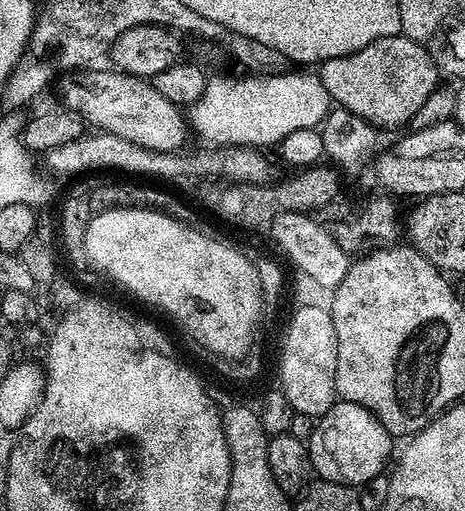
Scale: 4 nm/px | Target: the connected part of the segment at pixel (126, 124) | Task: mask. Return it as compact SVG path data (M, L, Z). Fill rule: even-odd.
M118 69L111 71L92 70L84 83L75 83L67 91L66 104L70 110L75 111L92 128L100 131L108 131L117 137L125 137L125 141L133 141L133 145L141 145L145 149L154 151L176 151L180 150L183 143L183 115L184 112L173 101L165 101L161 93L157 93L154 82L138 75L128 75L127 72Z

